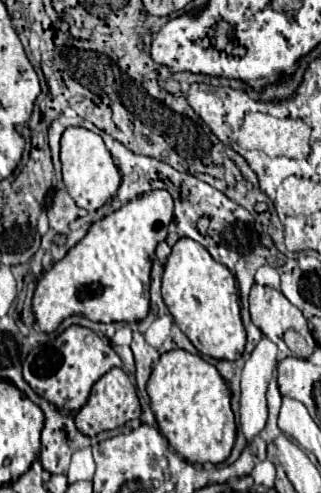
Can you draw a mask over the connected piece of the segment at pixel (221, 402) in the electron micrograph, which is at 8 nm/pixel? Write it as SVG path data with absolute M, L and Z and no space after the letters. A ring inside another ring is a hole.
M184 349L162 353L148 381L152 413L160 433L190 463L222 463L236 439L236 421L230 407L230 389L218 369Z

